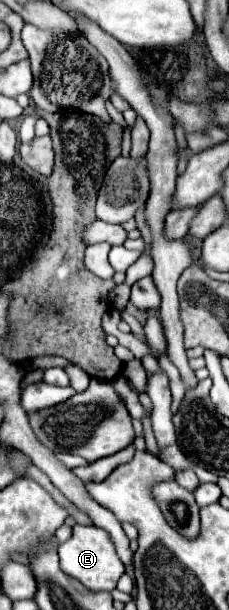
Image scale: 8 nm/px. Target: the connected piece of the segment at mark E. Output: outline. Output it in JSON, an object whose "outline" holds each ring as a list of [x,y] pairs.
{"outline":[[[76,524],[72,538],[68,542],[60,544],[58,554],[60,554],[62,570],[68,576],[80,580],[92,592],[112,592],[116,588],[118,578],[124,574],[124,566],[122,566],[120,558],[116,556],[110,536],[96,526],[78,526]]]}

